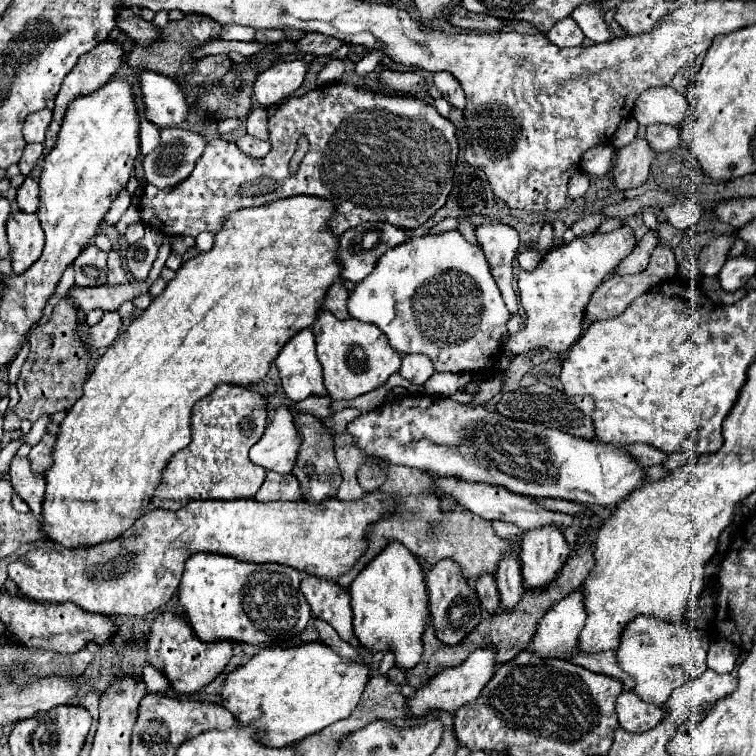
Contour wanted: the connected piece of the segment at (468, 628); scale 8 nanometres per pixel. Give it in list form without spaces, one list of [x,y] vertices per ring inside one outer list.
[[[441,559],[437,565],[431,567],[431,571],[427,573],[427,595],[429,595],[429,613],[433,617],[437,637],[447,645],[455,645],[457,641],[461,641],[461,637],[469,635],[481,621],[483,611],[479,595],[463,577],[461,567],[453,559]]]

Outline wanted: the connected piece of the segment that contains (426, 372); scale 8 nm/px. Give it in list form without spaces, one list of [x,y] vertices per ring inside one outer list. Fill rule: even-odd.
[[[405,355],[399,375],[415,385],[423,385],[433,375],[433,365],[425,355]]]

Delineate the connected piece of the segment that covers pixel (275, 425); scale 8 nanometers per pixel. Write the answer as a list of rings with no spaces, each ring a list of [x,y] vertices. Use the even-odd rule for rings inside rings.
[[[279,407],[269,421],[263,437],[251,447],[251,461],[277,471],[277,473],[291,473],[297,453],[301,447],[301,435],[295,429],[293,415],[287,411],[287,407]]]

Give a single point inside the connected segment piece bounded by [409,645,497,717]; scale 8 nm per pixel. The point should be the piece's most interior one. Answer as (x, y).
(460, 685)

